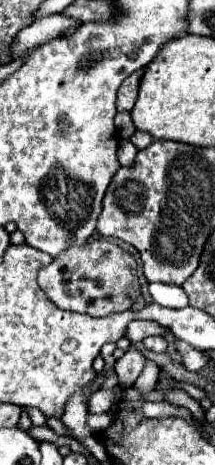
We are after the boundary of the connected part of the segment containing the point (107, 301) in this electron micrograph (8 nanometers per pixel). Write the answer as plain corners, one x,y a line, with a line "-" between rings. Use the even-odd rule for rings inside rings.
87,241
81,247
67,249
61,257
39,271
39,287
43,293
65,311
87,313
91,317
103,317
115,311
127,311
141,295
137,281
137,263
111,241

